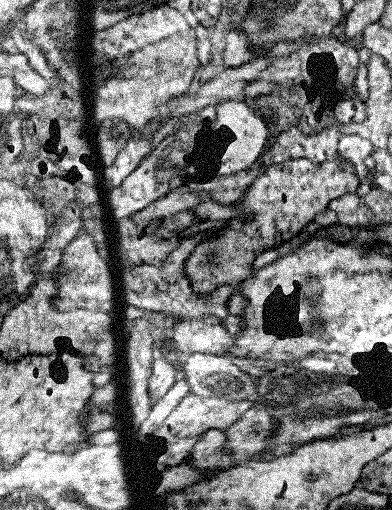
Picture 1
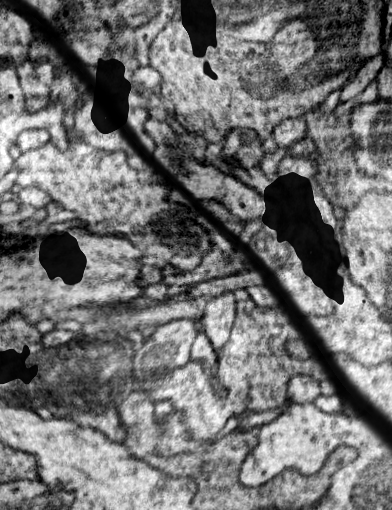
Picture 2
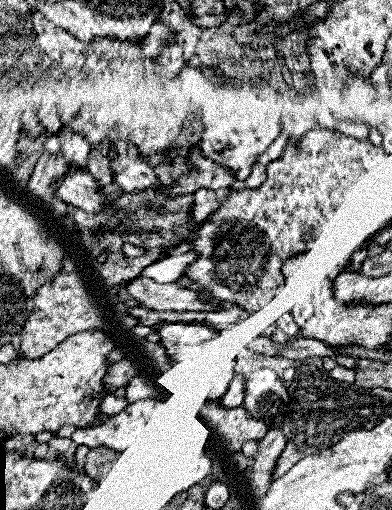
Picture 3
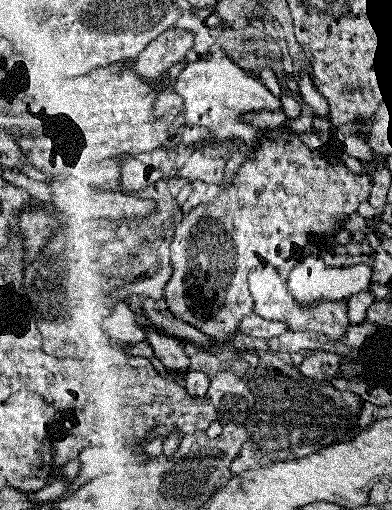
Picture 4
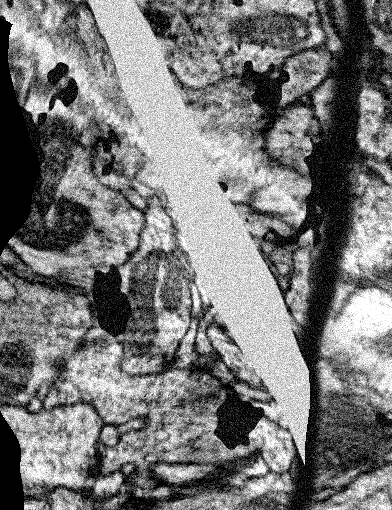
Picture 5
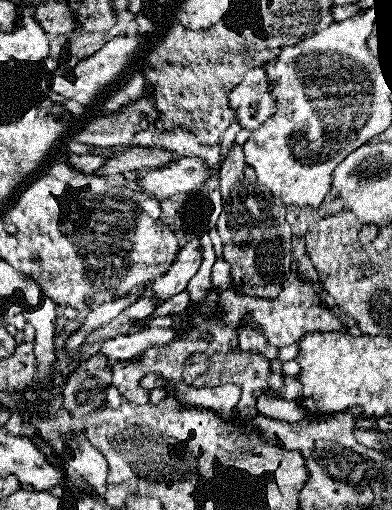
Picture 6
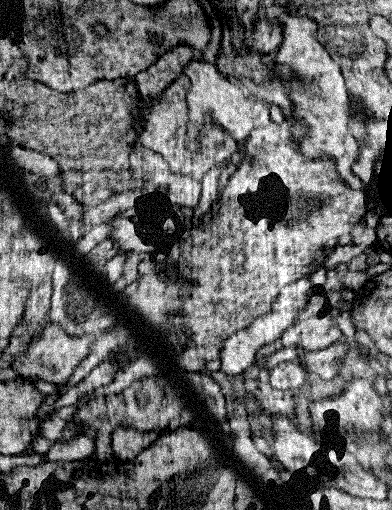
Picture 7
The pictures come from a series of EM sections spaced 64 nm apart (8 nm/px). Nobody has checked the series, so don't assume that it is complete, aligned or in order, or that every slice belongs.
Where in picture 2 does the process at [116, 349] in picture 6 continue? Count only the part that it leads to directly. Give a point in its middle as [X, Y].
[200, 349]

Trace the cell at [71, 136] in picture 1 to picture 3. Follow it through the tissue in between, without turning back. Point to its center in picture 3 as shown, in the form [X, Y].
[80, 189]

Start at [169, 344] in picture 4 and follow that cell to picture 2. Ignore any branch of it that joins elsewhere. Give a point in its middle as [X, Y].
[219, 315]

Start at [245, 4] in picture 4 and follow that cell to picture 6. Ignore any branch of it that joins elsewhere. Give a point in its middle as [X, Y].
[53, 17]

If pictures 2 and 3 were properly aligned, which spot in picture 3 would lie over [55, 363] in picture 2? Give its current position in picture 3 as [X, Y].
[346, 394]

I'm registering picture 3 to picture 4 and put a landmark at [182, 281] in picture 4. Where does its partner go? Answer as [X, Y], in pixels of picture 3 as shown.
[207, 266]

